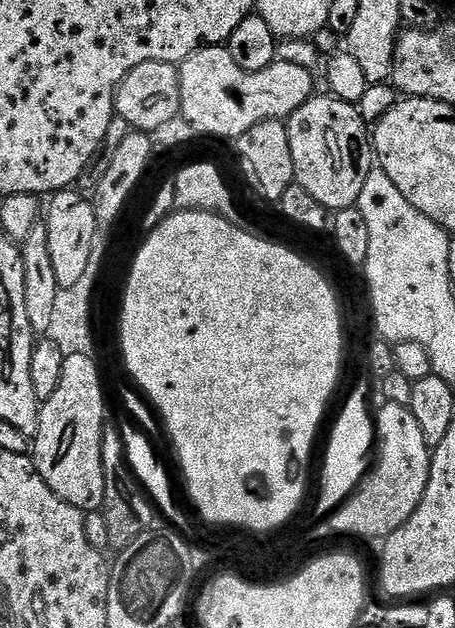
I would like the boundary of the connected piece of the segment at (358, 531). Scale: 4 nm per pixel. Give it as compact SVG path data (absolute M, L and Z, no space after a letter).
M380 404L377 412L374 414L375 430L382 436L383 458L379 468L374 468L373 482L360 497L355 497L355 501L343 509L341 519L335 521L335 530L340 535L352 533L355 537L379 537L386 539L393 531L397 531L417 511L417 507L423 502L425 487L431 478L431 454L432 446L427 444L425 435L421 433L421 426L417 419L413 419L410 408L405 405Z

